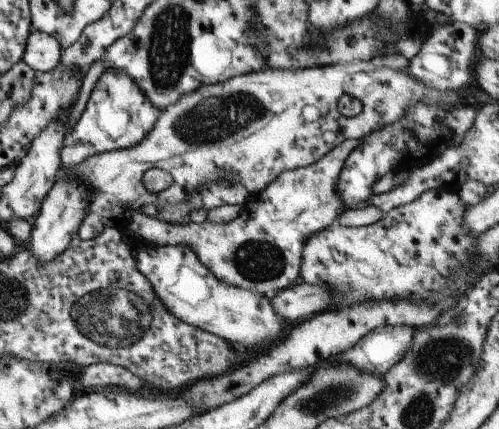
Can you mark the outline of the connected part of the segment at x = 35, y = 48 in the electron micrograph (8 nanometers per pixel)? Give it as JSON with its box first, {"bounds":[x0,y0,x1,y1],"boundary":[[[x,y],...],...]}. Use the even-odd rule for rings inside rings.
{"bounds":[22,32,63,73],"boundary":[[[34,32],[28,36],[22,60],[36,73],[52,71],[62,57],[63,48],[58,40],[46,32]]]}

